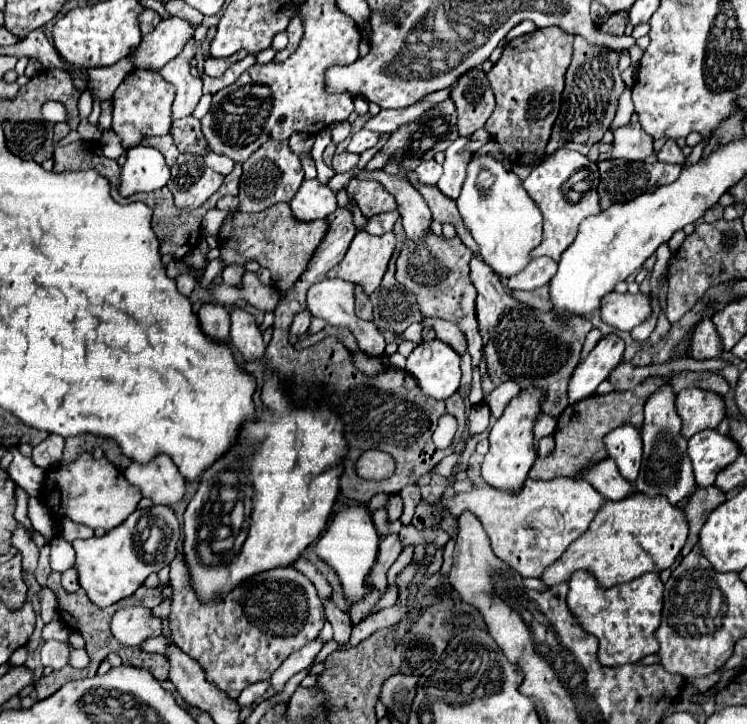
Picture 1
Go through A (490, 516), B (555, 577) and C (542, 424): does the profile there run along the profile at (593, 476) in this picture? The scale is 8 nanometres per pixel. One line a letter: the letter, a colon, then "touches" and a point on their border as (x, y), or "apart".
A: touches (592, 486)
B: touches (622, 498)
C: apart

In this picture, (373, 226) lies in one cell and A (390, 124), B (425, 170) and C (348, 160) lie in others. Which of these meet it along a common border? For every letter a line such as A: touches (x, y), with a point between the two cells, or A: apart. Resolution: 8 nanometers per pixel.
A: apart
B: apart
C: apart

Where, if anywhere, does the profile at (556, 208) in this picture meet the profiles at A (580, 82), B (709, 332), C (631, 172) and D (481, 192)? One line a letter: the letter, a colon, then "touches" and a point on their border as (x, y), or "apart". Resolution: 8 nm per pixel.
A: touches (554, 150)
B: apart
C: touches (597, 186)
D: touches (539, 210)

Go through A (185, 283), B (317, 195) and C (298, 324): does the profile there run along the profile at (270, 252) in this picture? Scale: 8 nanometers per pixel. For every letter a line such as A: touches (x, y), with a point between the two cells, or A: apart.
A: apart
B: touches (300, 220)
C: apart

